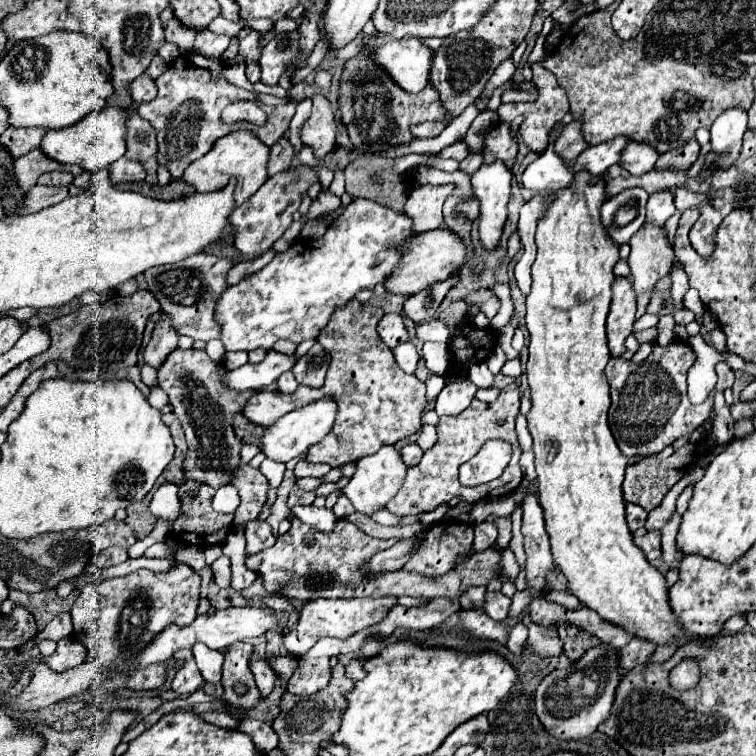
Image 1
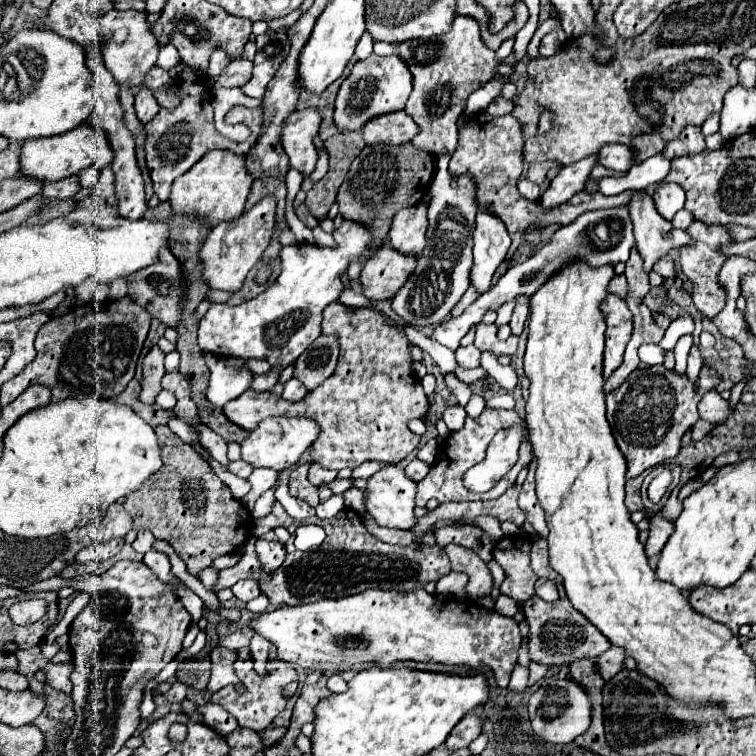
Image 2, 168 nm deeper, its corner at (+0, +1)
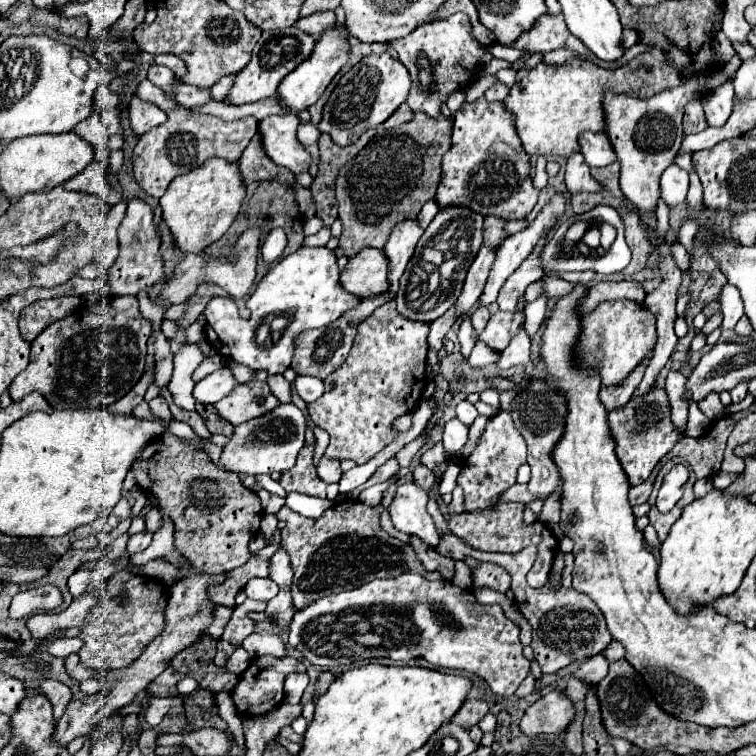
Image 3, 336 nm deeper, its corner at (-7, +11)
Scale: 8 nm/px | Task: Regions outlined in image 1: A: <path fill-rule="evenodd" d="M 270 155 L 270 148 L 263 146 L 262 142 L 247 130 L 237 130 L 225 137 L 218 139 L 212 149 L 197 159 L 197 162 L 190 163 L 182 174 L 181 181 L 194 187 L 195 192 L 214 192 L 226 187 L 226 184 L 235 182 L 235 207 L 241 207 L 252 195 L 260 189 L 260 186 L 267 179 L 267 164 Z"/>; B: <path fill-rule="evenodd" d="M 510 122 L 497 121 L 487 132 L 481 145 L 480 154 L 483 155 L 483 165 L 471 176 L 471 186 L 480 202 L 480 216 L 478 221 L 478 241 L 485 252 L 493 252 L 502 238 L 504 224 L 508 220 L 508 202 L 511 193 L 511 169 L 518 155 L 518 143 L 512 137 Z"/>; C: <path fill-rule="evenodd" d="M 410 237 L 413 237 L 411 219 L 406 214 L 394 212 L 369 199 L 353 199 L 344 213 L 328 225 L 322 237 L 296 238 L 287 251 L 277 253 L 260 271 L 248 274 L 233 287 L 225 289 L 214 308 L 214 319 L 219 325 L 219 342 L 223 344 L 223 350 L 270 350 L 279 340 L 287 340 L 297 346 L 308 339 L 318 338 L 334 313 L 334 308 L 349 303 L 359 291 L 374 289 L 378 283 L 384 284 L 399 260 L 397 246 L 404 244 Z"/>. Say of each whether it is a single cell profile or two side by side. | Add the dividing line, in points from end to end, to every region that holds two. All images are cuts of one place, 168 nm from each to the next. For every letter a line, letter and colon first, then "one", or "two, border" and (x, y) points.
A: one
B: two, border (483, 164), (500, 161), (510, 169)
C: one

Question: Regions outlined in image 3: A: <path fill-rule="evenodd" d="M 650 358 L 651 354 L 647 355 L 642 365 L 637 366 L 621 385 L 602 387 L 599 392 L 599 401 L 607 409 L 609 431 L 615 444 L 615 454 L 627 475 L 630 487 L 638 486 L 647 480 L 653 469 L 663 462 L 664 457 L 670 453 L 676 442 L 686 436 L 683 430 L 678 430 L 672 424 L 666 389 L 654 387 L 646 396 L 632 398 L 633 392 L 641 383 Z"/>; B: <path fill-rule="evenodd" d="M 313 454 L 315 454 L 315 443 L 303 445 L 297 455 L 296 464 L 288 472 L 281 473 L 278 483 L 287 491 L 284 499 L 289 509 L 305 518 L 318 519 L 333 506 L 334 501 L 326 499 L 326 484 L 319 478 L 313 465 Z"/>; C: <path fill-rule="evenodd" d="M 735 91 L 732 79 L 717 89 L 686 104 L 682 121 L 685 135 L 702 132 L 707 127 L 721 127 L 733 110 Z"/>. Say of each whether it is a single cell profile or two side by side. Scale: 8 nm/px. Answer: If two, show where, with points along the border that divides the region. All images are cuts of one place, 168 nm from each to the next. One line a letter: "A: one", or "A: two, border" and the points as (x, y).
A: two, border (632, 398), (623, 406), (613, 408), (608, 413)
B: two, border (287, 493), (289, 491), (297, 491), (325, 499)
C: two, border (700, 98), (699, 101), (708, 126)

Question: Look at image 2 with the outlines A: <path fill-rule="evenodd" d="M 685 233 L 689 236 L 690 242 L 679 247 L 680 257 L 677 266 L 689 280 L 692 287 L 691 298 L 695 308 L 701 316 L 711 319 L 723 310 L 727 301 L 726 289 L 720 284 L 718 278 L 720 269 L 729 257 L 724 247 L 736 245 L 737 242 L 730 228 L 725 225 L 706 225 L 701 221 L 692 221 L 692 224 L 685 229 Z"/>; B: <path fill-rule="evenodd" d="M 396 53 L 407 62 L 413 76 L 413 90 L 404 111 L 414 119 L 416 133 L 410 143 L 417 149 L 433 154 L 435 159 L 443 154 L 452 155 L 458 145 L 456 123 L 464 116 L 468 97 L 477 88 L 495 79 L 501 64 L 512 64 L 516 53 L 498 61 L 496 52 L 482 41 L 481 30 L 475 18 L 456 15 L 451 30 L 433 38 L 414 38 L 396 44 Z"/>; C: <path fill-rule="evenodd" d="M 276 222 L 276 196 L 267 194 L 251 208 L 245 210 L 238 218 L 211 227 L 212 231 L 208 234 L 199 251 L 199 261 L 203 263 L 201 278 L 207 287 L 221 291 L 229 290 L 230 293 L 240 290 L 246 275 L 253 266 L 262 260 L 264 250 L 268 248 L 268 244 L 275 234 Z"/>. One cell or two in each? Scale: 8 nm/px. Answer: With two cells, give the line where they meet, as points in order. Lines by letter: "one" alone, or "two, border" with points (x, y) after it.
A: one
B: one
C: one

